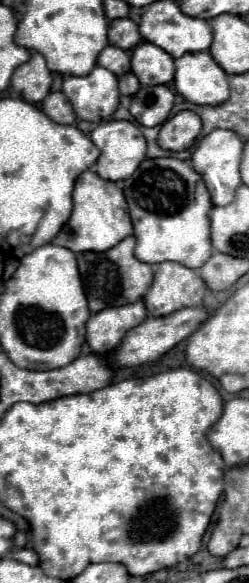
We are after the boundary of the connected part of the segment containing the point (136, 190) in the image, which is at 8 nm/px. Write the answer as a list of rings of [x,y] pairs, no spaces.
[[[176,157],[144,159],[136,173],[124,181],[124,197],[134,223],[134,255],[138,261],[176,261],[190,269],[198,269],[208,261],[212,255],[208,219],[212,201],[202,177],[186,161]]]

